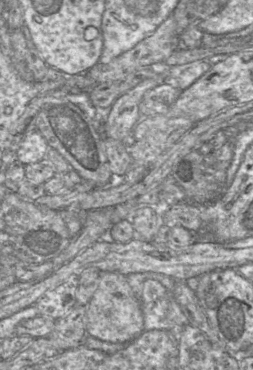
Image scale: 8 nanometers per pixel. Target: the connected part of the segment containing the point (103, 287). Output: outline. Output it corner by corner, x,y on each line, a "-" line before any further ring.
117,272
100,273
98,287
86,306
85,328
87,335
110,343
130,343
144,331
140,299
125,275

